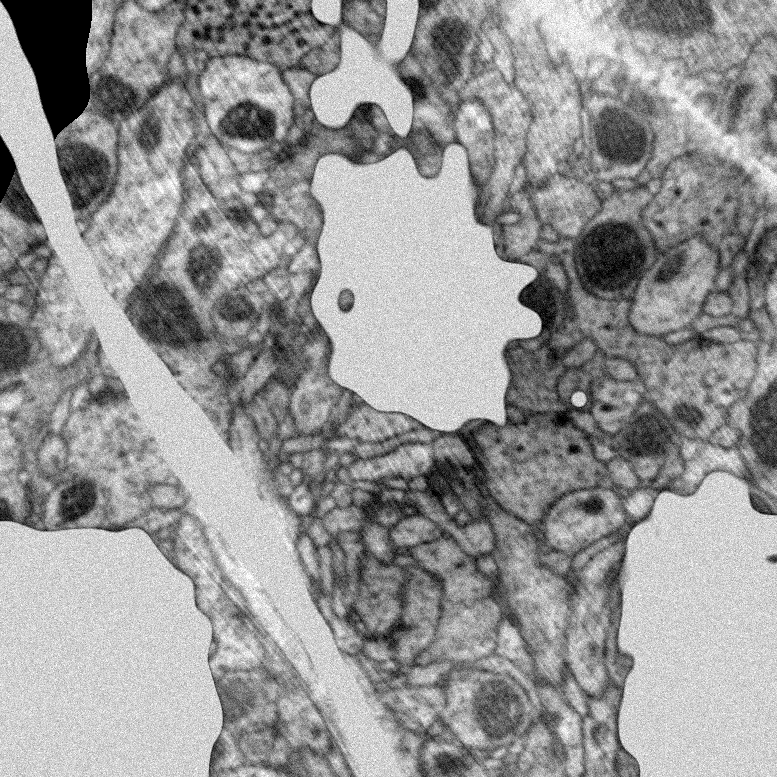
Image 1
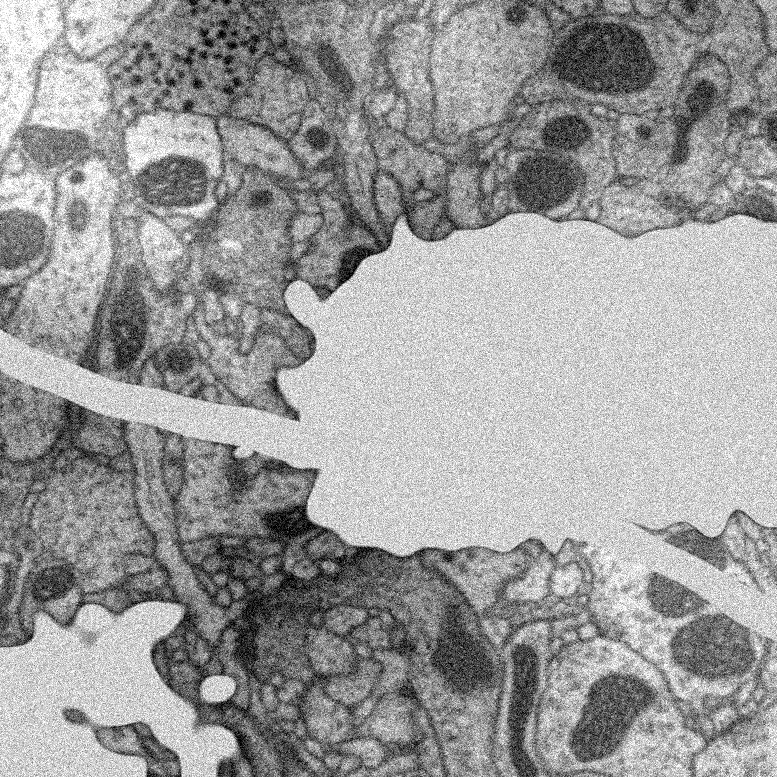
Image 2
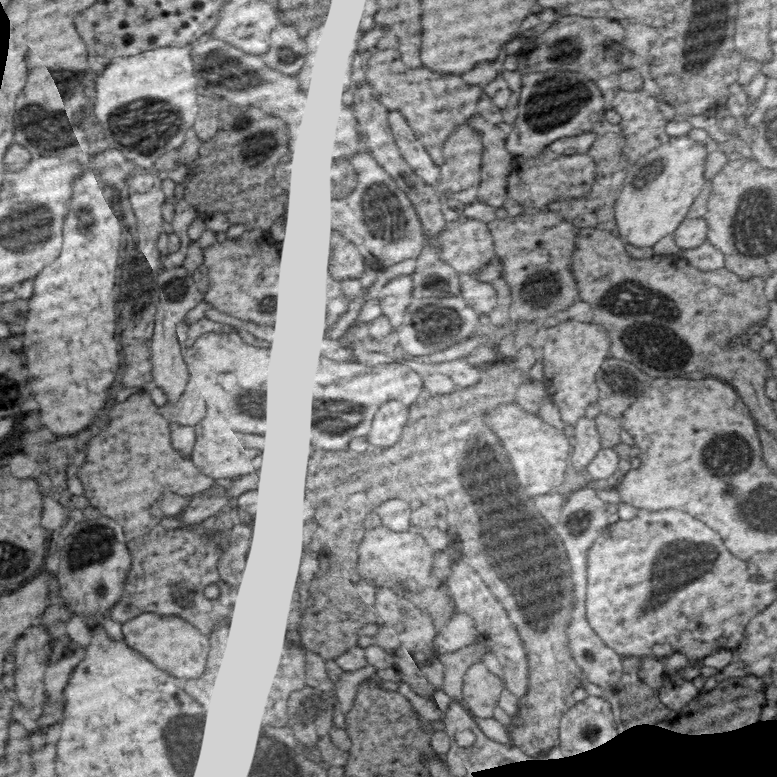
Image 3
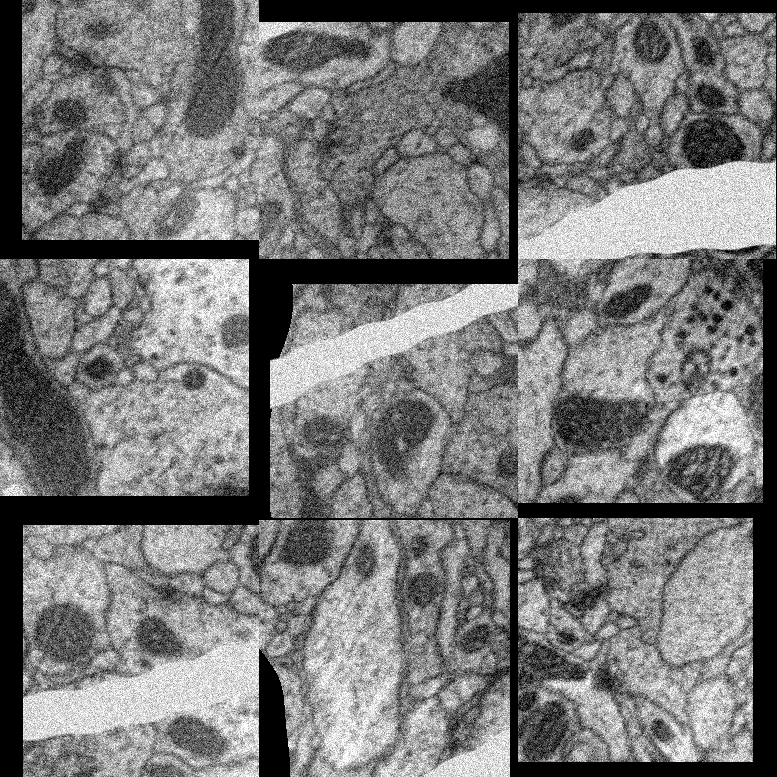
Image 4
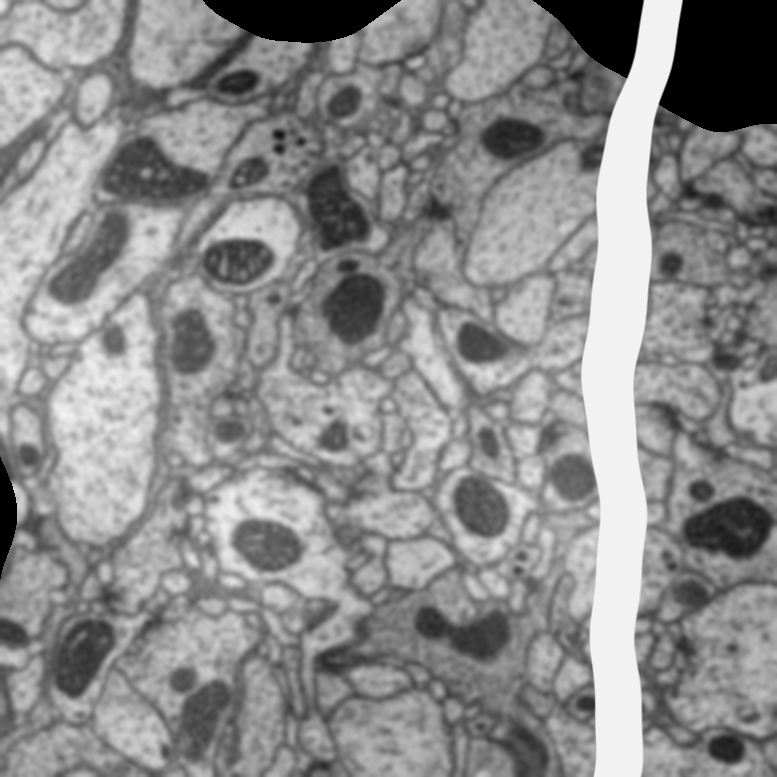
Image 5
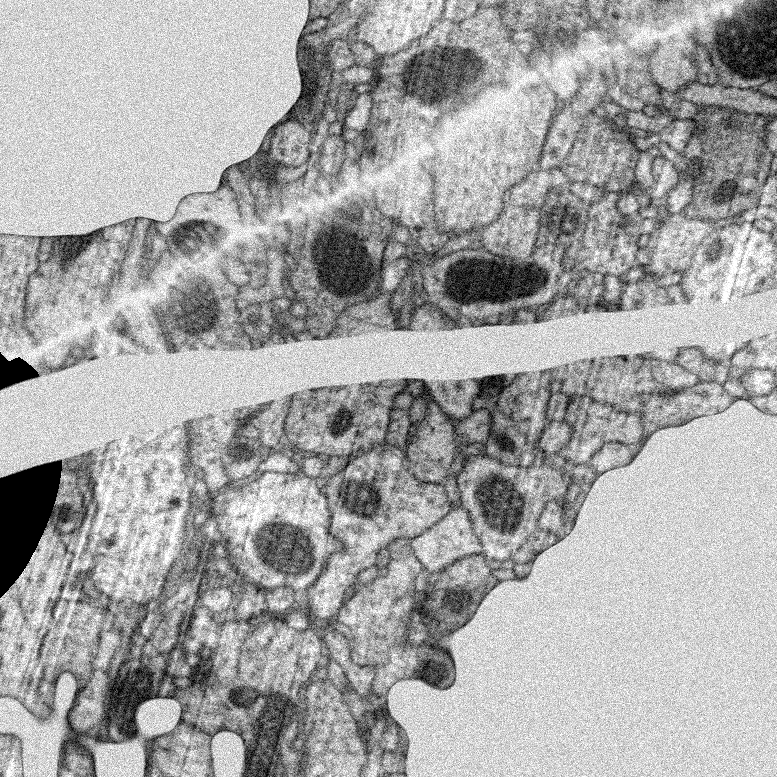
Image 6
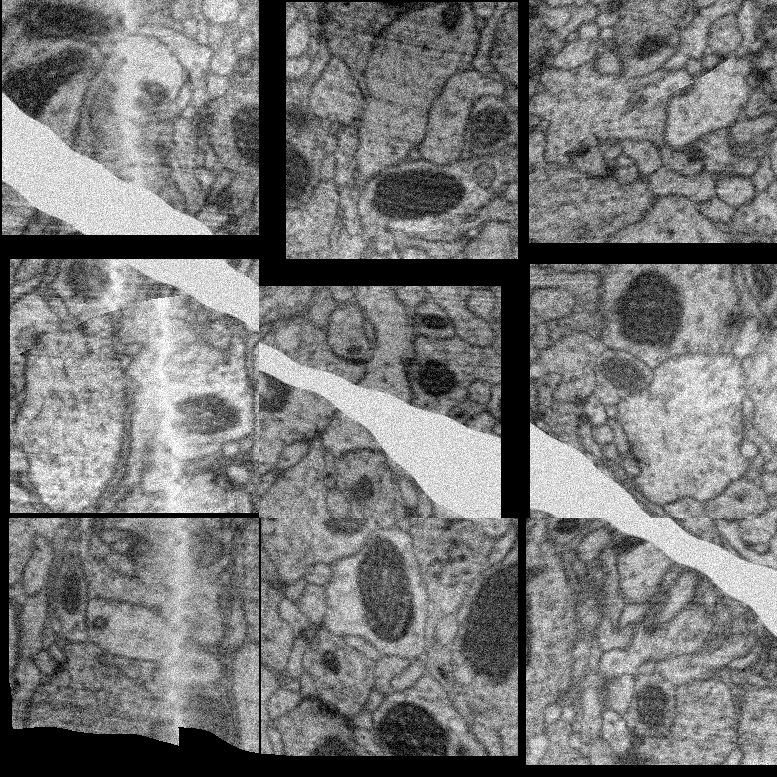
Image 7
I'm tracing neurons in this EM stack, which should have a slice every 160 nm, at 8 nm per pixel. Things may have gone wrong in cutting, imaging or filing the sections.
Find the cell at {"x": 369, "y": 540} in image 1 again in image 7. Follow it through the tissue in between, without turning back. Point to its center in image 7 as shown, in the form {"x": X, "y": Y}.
{"x": 384, "y": 597}

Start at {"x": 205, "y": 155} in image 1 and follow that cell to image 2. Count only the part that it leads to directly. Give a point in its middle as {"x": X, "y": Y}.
{"x": 161, "y": 248}

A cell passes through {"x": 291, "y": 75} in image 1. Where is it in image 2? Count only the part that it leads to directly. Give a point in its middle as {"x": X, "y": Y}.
{"x": 250, "y": 145}

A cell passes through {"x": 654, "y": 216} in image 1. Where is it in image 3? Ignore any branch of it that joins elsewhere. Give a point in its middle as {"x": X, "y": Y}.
{"x": 642, "y": 120}

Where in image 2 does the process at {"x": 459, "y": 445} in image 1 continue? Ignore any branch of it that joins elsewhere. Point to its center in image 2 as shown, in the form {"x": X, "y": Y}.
{"x": 294, "y": 505}

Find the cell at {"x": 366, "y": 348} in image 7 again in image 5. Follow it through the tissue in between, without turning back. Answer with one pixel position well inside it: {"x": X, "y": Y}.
{"x": 432, "y": 428}

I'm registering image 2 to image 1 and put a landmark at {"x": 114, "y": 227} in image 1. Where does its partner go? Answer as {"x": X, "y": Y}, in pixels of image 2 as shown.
{"x": 45, "y": 286}

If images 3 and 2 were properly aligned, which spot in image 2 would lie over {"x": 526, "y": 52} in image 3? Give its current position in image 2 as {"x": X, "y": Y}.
{"x": 519, "y": 136}

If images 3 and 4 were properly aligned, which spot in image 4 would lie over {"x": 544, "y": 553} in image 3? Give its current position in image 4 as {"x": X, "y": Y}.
{"x": 56, "y": 420}

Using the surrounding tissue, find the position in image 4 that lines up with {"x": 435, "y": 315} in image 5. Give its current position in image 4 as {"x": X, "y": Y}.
{"x": 632, "y": 721}

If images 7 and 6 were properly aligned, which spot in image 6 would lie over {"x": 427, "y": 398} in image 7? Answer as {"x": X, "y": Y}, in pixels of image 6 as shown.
{"x": 503, "y": 543}

